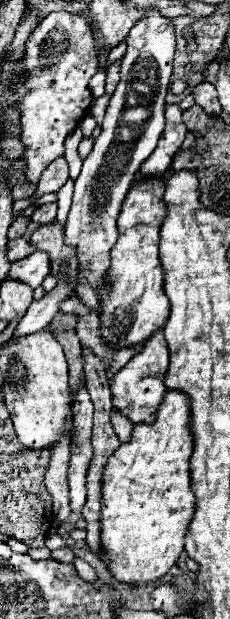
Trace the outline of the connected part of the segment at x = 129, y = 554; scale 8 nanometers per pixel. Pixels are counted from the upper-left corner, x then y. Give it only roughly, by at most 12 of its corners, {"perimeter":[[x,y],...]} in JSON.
{"perimeter":[[190,398],[108,458],[112,576],[162,578],[194,518]]}

